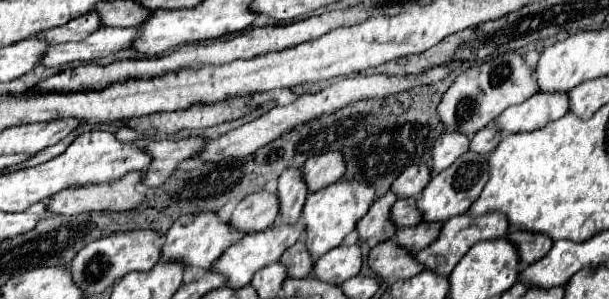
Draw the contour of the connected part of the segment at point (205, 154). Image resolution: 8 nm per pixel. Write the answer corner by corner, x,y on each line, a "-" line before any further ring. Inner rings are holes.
453,61
453,63
447,63
445,67
431,67
427,71
419,71
415,75
385,75
385,73
377,73
377,75
355,75
355,77
345,77
345,79
339,79
335,81
333,85
325,87
323,91
315,93
315,95
301,95
297,97
293,103
285,105
285,107
273,107
269,109
267,113
263,113
261,117
241,125
239,129
233,129
225,135
221,135
219,139
213,139
209,141
209,147
205,147
205,151
201,151
201,155
197,155
199,159
203,161
221,161
225,157
247,157
251,153
255,153
257,149
265,147
267,143
275,141
279,135
285,135
289,131
293,131
297,125
305,125
321,115
327,115
327,113
335,113
337,109
349,105
349,103
355,103
355,101
361,101
361,99
373,99
373,97
385,97
385,95
393,95
393,93
399,93
399,91
409,91
413,87
419,87
419,85
431,85
431,83
437,83
437,81
443,81
445,77
449,77
453,71
461,69
463,61

